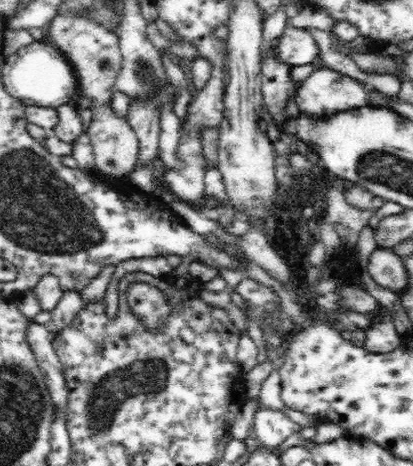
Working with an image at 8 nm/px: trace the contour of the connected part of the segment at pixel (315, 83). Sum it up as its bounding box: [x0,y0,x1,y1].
[294,67,368,120]

